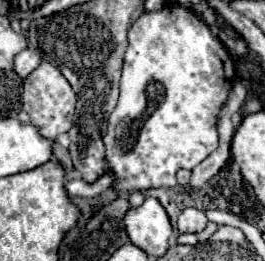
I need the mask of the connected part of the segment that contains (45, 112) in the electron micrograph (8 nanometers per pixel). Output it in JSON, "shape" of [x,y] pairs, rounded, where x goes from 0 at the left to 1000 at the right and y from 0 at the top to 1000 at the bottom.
{"shape":[[[162,238],[147,261],[132,261],[132,276],[117,276],[87,307],[87,368],[79,368],[87,421],[109,437],[117,475],[132,475],[147,490],[147,506],[162,506],[162,521],[177,521],[192,536],[208,536],[223,513],[268,498],[275,452],[283,452],[283,391],[291,391],[291,368],[283,368],[268,322],[245,307],[245,291],[223,276],[223,261],[185,238]]]}

